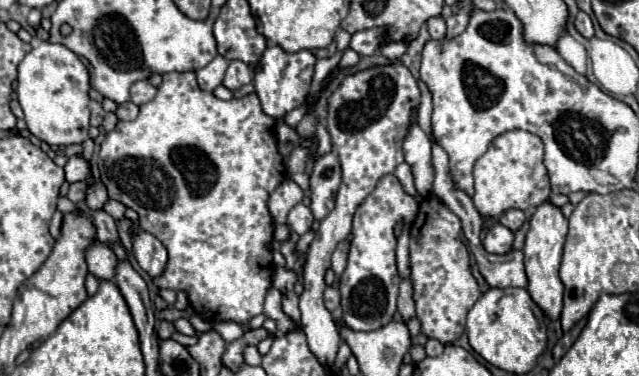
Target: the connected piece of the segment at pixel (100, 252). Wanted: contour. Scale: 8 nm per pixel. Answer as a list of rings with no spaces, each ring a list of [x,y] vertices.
[[[90,243],[86,249],[86,265],[88,271],[98,277],[98,279],[112,279],[114,277],[114,269],[116,269],[116,255],[114,251],[106,245],[106,243]]]

